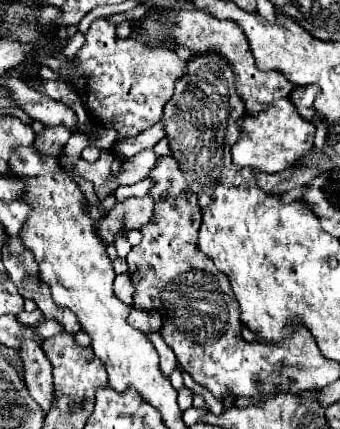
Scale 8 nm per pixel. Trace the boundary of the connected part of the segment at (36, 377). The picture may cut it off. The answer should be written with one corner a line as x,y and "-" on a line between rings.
21,339
19,359
23,361
23,381
31,393
31,397
47,411
53,405
53,375
51,363
47,361
41,345
33,339

